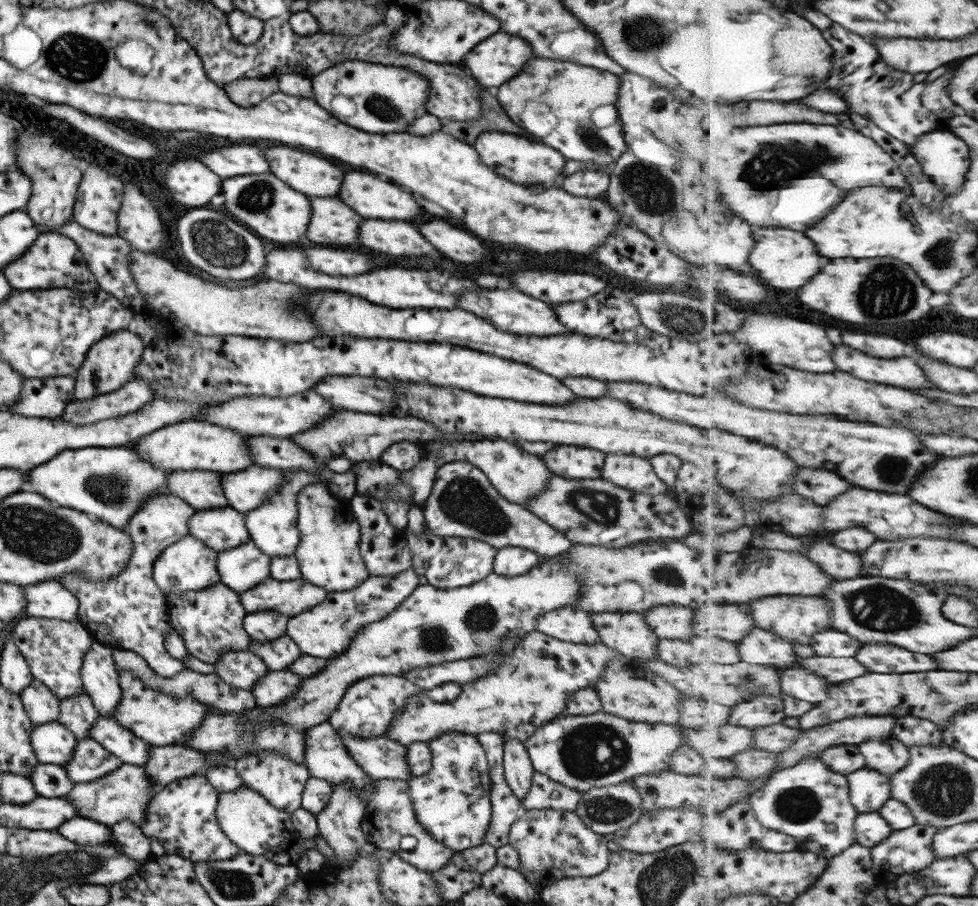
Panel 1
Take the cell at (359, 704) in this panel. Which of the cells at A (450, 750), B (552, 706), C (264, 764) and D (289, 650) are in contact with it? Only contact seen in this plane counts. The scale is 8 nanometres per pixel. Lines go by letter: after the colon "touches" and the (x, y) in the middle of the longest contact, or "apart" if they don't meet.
A: apart
B: touches (399, 710)
C: apart
D: apart

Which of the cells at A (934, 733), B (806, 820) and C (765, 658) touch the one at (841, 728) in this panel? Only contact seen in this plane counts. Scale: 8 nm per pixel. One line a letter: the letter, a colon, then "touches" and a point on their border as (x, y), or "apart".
A: touches (894, 726)
B: touches (797, 763)
C: apart

